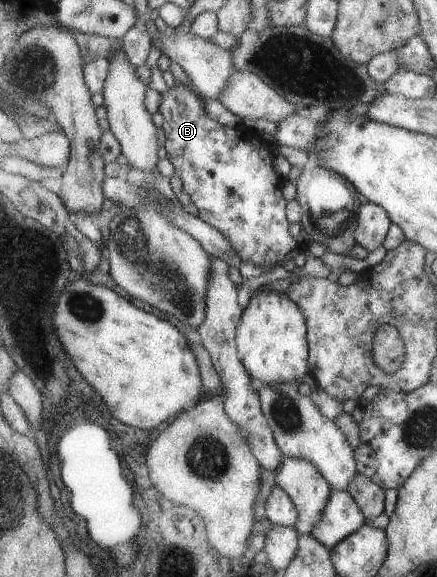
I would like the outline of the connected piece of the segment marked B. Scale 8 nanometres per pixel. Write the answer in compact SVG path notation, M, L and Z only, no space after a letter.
M174 85L164 97L158 109L163 115L163 129L166 133L166 157L173 164L174 174L183 184L183 191L195 204L198 215L212 227L222 231L238 249L242 261L254 265L281 265L295 254L298 239L290 235L290 220L284 199L285 179L275 170L274 152L262 138L262 133L243 123L234 127L220 125L206 111L205 102L186 85Z

